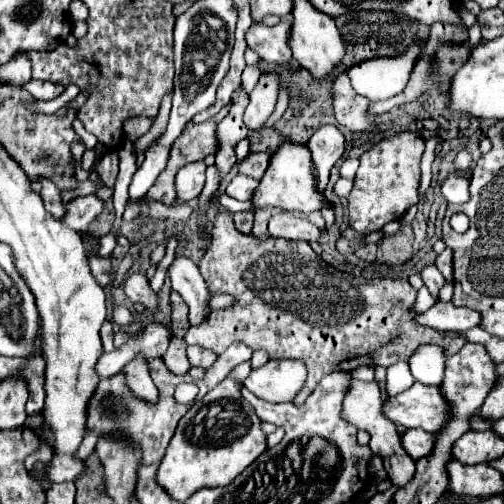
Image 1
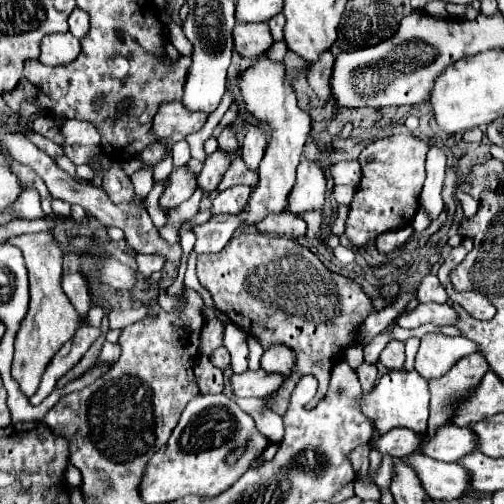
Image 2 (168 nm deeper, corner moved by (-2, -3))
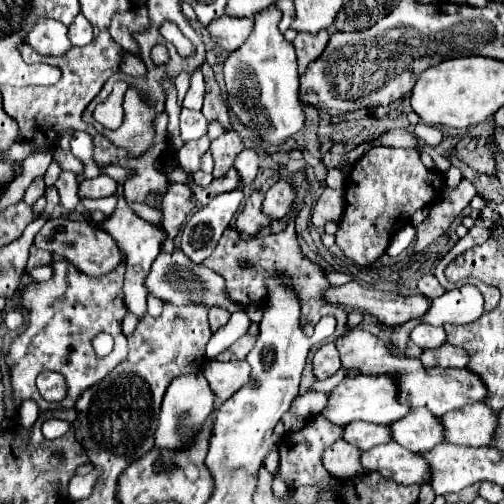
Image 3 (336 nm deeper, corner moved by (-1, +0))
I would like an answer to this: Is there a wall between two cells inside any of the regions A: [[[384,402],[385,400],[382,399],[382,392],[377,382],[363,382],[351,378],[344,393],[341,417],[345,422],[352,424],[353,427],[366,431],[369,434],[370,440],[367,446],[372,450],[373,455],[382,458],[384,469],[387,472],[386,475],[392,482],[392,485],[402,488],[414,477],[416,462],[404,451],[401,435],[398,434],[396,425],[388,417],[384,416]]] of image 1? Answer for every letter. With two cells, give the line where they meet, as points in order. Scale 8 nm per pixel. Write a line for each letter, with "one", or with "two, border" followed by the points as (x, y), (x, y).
A: one

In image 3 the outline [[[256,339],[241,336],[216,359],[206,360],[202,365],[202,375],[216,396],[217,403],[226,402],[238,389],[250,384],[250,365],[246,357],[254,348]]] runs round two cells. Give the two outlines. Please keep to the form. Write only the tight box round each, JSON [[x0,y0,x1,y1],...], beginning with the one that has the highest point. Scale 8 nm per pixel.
[[216,335,256,362],[202,360,250,403]]

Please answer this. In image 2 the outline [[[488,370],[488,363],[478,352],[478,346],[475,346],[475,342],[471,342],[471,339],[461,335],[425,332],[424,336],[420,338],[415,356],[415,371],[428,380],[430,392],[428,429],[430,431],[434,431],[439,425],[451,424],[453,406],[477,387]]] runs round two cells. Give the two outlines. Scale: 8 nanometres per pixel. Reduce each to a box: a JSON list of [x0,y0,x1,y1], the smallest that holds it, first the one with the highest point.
[[415,332,478,379],[428,352,489,431]]

